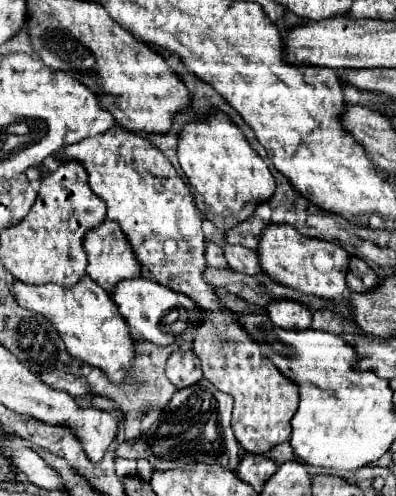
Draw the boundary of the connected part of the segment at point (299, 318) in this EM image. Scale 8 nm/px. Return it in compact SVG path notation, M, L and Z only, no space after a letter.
M270 303L268 317L276 327L282 329L308 329L312 323L312 311L308 307L300 307L300 303Z

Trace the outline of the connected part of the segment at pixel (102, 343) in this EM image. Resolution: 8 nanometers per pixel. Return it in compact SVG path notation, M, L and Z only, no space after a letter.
M84 275L72 289L60 287L56 283L28 285L14 279L12 295L16 297L20 307L46 317L56 327L66 345L66 351L72 357L100 367L112 383L126 381L128 369L134 359L134 339L130 337L128 325L112 303L110 293L104 291L98 283L94 283L90 275Z

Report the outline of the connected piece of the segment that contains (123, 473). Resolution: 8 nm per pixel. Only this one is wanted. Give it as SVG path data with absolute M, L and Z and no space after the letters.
M116 459L116 475L120 479L130 477L136 473L136 461L134 459Z

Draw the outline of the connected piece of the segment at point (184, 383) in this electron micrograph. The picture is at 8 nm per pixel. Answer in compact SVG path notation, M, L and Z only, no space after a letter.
M180 349L170 355L168 365L166 365L166 377L178 387L190 387L196 385L202 379L202 369L200 369L200 359L190 349Z

